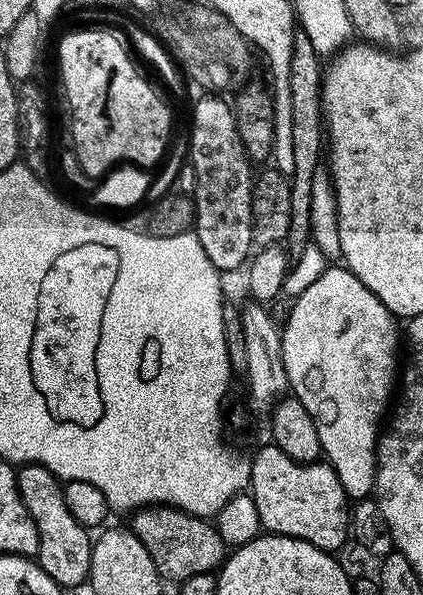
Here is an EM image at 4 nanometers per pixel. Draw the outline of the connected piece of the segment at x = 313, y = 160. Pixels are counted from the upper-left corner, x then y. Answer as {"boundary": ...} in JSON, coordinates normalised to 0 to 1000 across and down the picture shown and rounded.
{"boundary":[[[697,52],[690,101],[683,108],[683,155],[690,161],[690,244],[697,287],[686,294],[688,375],[681,376],[671,418],[688,445],[714,434],[735,405],[738,303],[754,287],[757,255],[766,252],[766,188],[759,176],[761,113],[757,94],[723,55]]]}

